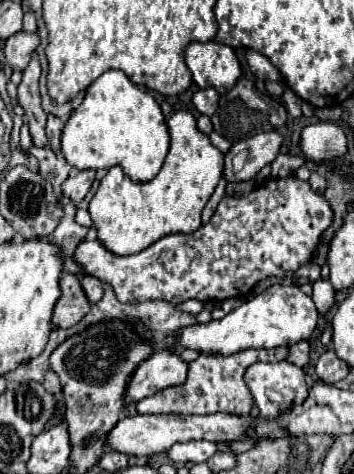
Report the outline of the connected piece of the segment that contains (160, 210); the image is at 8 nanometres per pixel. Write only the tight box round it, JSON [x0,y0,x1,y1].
[89,109,223,255]

